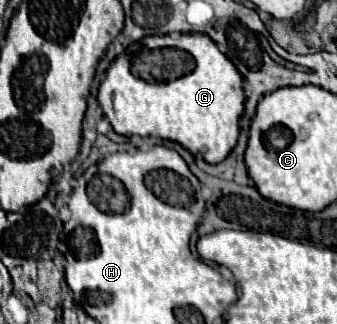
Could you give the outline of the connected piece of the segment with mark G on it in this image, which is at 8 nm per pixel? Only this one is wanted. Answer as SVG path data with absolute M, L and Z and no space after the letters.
M203 33L183 35L155 35L127 47L107 69L99 85L97 101L109 119L115 133L131 137L157 137L183 145L195 159L207 163L221 163L237 143L239 117L243 113L243 77L235 65L217 49L217 45Z

